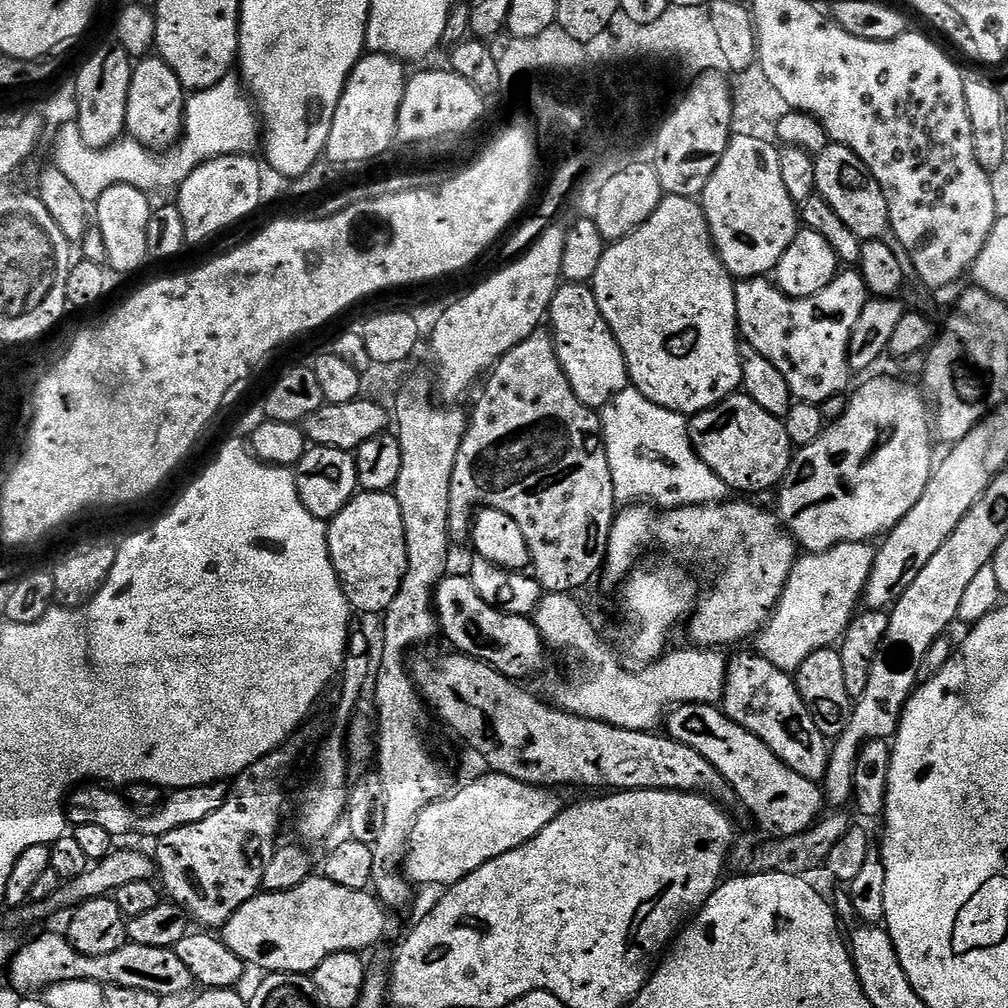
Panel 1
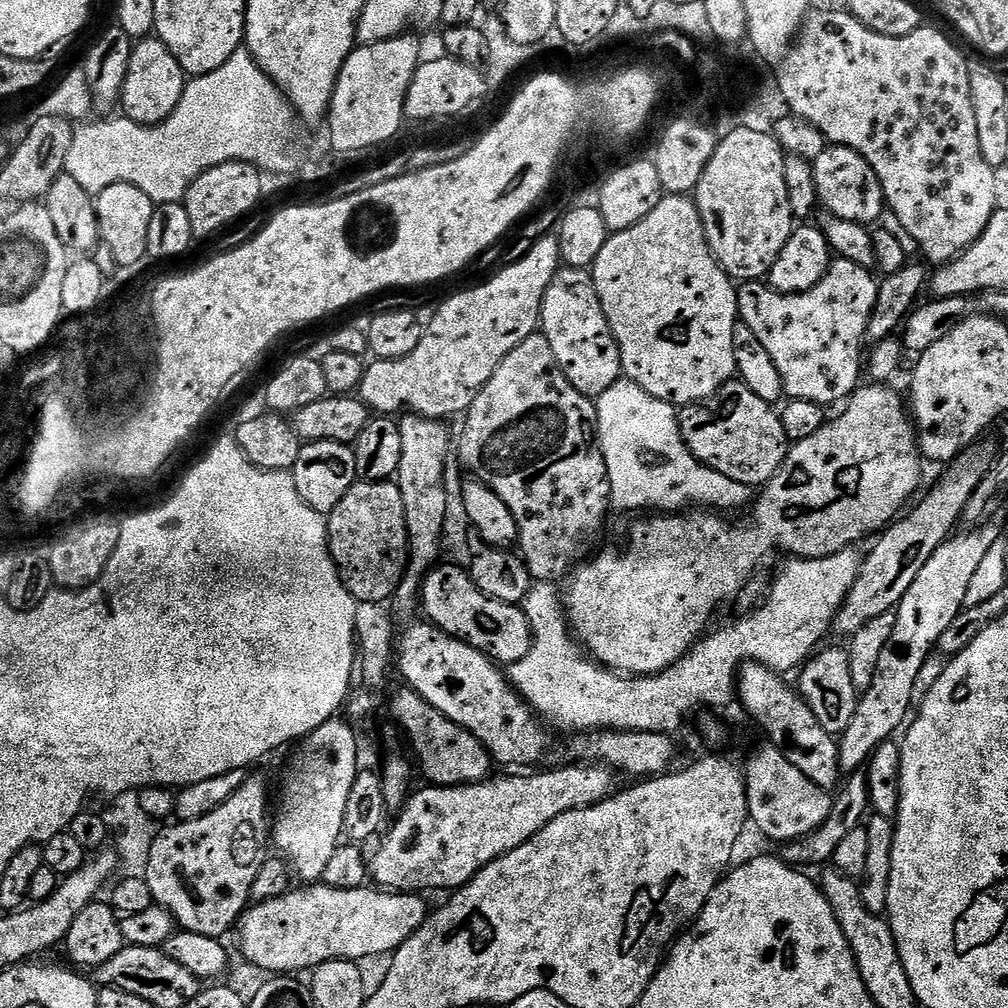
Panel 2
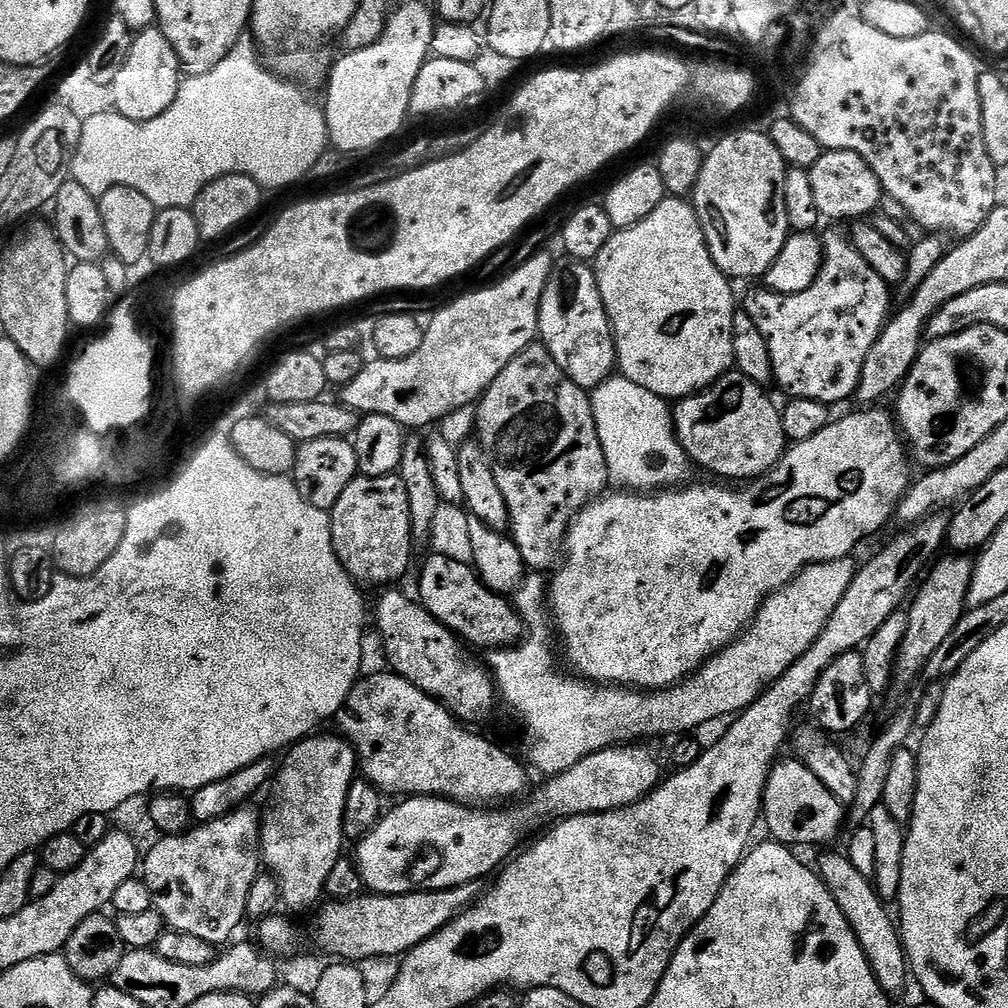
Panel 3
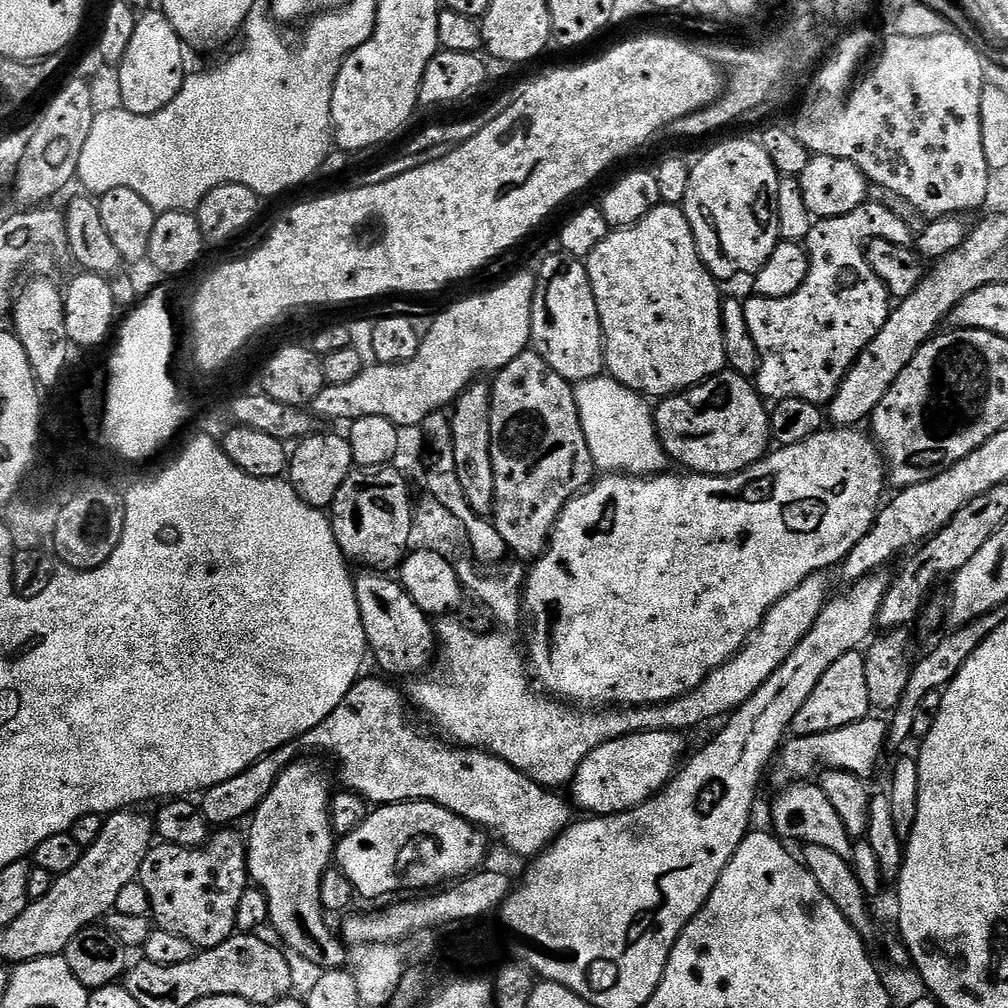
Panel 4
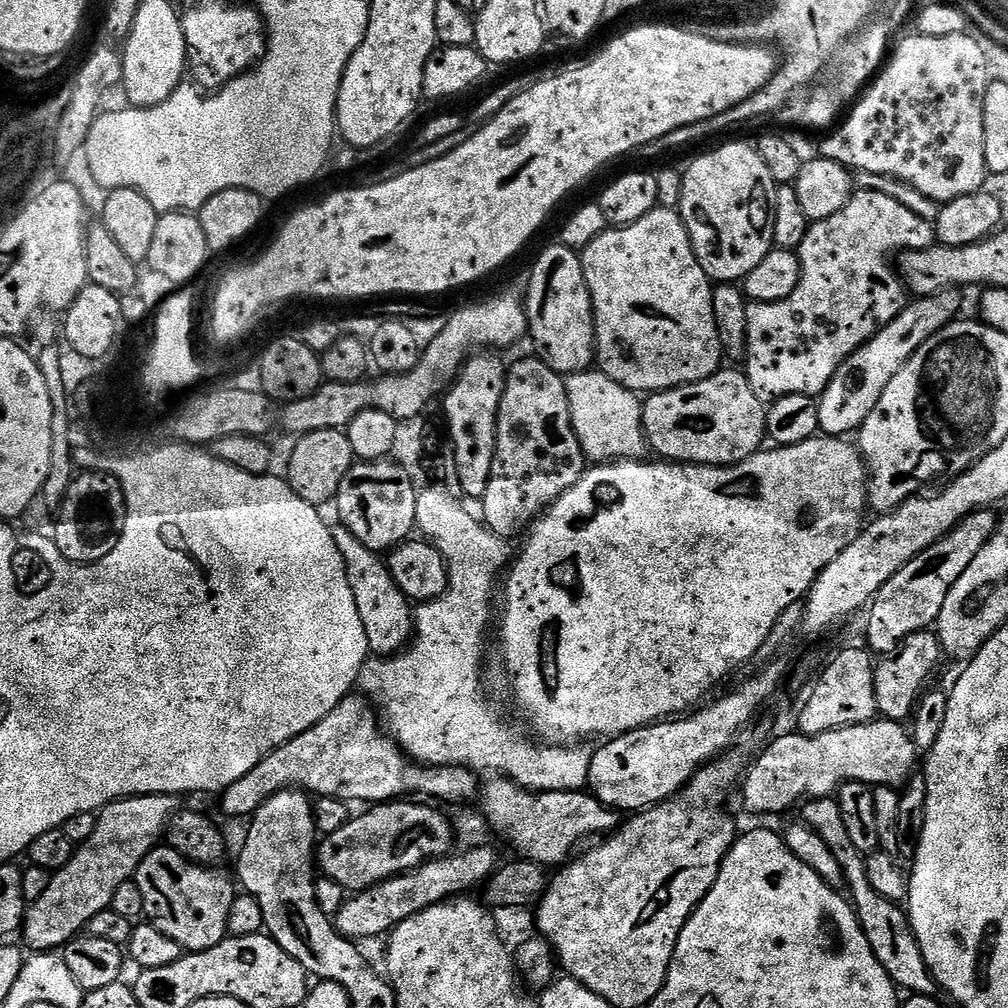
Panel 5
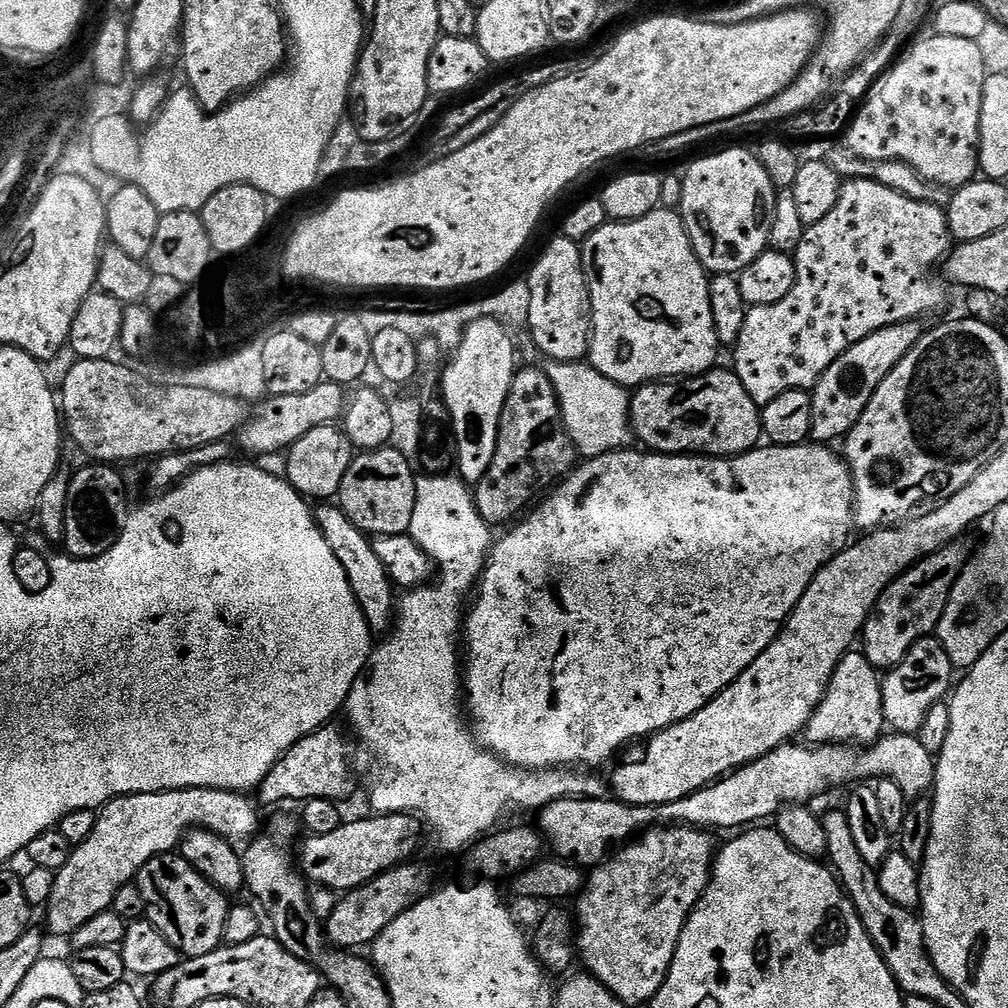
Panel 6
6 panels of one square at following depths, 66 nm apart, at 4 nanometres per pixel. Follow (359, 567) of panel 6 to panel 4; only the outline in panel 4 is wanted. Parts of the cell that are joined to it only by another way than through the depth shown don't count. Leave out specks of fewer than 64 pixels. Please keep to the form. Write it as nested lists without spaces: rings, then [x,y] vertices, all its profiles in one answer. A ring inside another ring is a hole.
[[[364,570],[361,573],[361,576],[355,577],[354,583],[371,659],[373,656],[377,666],[382,671],[389,672],[384,673],[389,677],[412,678],[423,673],[433,663],[434,653],[438,648],[433,621],[425,616],[424,611],[414,602],[414,598],[410,598],[399,579],[392,577],[391,580],[388,577],[391,575],[381,574],[376,570]]]

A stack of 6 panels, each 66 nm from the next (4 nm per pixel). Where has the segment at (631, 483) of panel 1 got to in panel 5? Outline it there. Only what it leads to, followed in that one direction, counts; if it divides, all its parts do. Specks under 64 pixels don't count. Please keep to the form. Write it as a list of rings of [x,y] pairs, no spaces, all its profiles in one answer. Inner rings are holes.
[[[599,370],[573,372],[566,383],[572,425],[585,457],[592,462],[640,460],[646,452],[641,397]]]

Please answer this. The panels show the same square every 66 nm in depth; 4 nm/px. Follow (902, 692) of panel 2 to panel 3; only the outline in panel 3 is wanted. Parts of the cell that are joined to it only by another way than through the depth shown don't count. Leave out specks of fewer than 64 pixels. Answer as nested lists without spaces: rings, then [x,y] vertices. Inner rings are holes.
[[[948,554],[945,560],[938,560],[940,559],[927,569],[926,575],[919,581],[920,589],[917,590],[912,605],[906,608],[904,634],[894,653],[894,676],[906,684],[905,686],[911,685],[911,680],[923,673],[924,665],[934,654],[934,650],[942,646],[946,634],[954,630],[954,626],[966,611],[973,561],[964,554]]]

